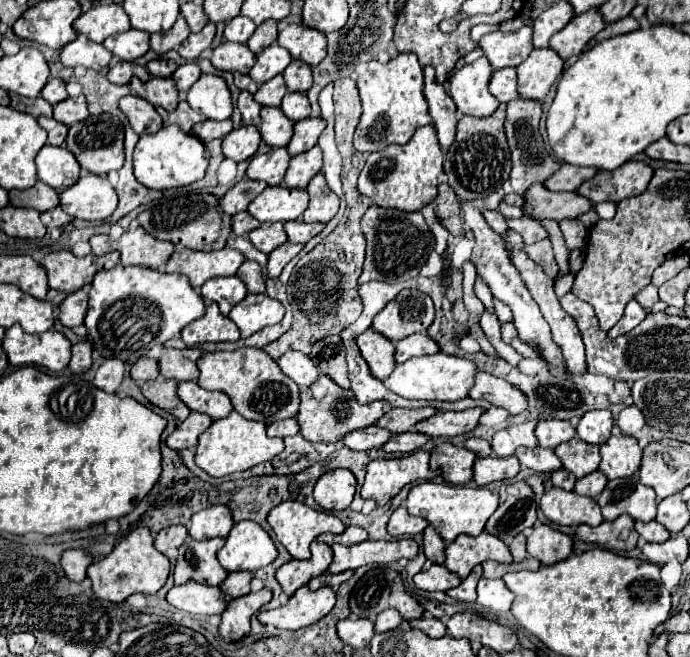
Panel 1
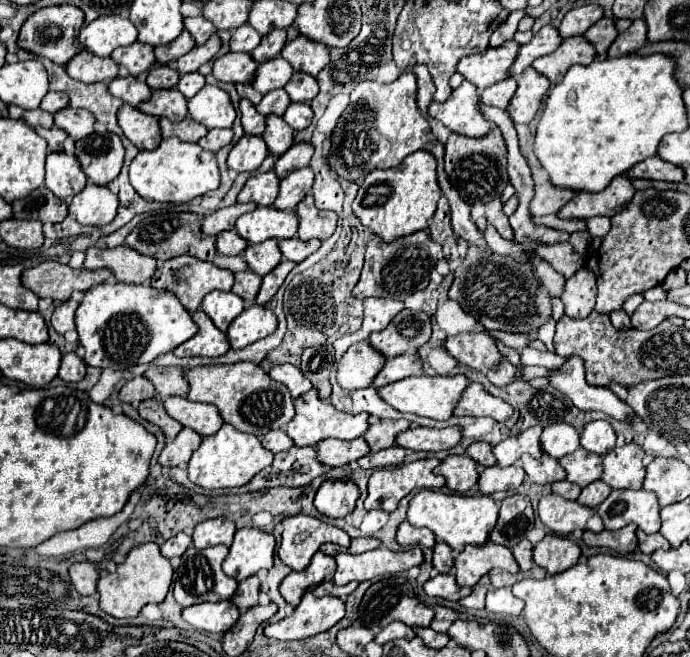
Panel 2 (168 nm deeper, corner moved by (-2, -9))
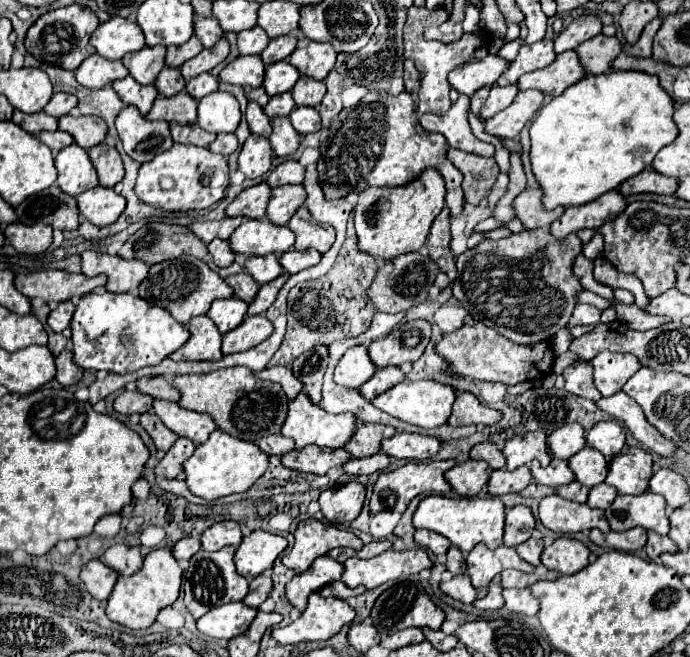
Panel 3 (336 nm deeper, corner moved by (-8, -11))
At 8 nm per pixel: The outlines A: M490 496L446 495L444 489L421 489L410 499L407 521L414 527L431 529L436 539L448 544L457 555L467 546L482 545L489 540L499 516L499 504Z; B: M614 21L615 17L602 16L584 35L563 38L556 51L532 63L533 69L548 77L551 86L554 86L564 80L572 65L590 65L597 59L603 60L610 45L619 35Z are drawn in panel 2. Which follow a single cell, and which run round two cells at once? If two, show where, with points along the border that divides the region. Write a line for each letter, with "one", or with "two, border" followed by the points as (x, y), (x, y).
A: one
B: two, border (582, 36), (594, 46), (594, 51), (598, 58)

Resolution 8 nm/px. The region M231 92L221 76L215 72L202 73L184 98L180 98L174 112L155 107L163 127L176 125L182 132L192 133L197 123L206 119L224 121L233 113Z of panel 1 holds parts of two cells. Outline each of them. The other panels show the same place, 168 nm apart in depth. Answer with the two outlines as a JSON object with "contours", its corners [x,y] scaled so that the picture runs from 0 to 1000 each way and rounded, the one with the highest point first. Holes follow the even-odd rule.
{"contours":[[[[312,110],[293,111],[278,128],[267,151],[278,167],[313,184],[333,181],[338,172],[335,140],[320,116]]],[[[261,149],[259,158],[252,170],[242,170],[238,164],[225,163],[236,184],[236,193],[255,190],[264,201],[278,202],[286,187],[296,186],[300,180],[275,164],[267,149]]]]}

